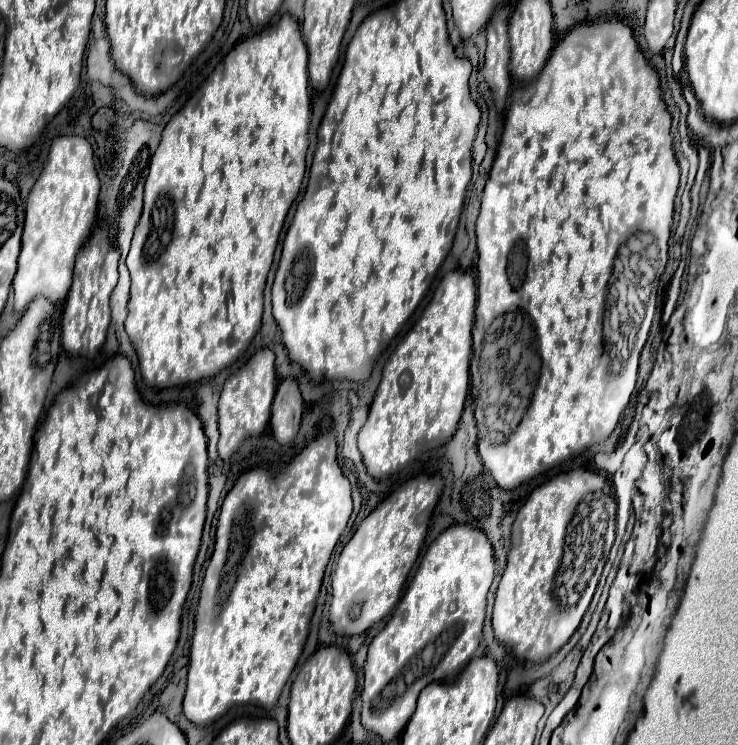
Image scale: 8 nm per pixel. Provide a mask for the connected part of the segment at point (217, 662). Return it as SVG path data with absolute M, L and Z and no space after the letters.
M332 431L322 433L320 437L316 437L312 443L308 443L304 447L302 453L298 453L290 465L286 469L282 469L282 473L278 473L272 481L268 477L266 469L252 469L244 475L238 477L238 481L234 483L234 487L230 489L230 493L224 499L222 505L222 513L218 517L218 529L216 529L216 545L214 545L214 553L210 557L206 575L204 575L204 583L202 583L202 591L200 591L200 603L198 603L198 615L196 615L196 631L192 637L192 647L190 647L190 669L188 669L188 689L186 689L186 697L184 697L184 715L196 723L196 725L208 725L212 721L216 721L220 715L224 715L232 705L236 703L261 703L263 708L274 707L290 673L294 671L298 657L304 649L306 637L308 637L308 623L310 617L314 613L316 607L316 597L322 585L322 575L324 569L330 561L330 555L338 543L338 537L342 535L342 531L348 525L348 519L352 515L352 487L350 481L342 475L342 469L338 467L336 461L336 437Z

